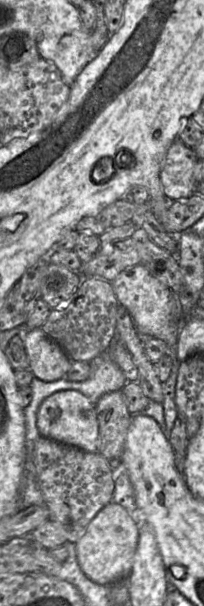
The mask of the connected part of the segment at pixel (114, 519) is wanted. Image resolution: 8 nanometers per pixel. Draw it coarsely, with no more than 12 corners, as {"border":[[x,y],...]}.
{"border":[[113,501],[76,543],[100,585],[129,576],[139,530]]}

